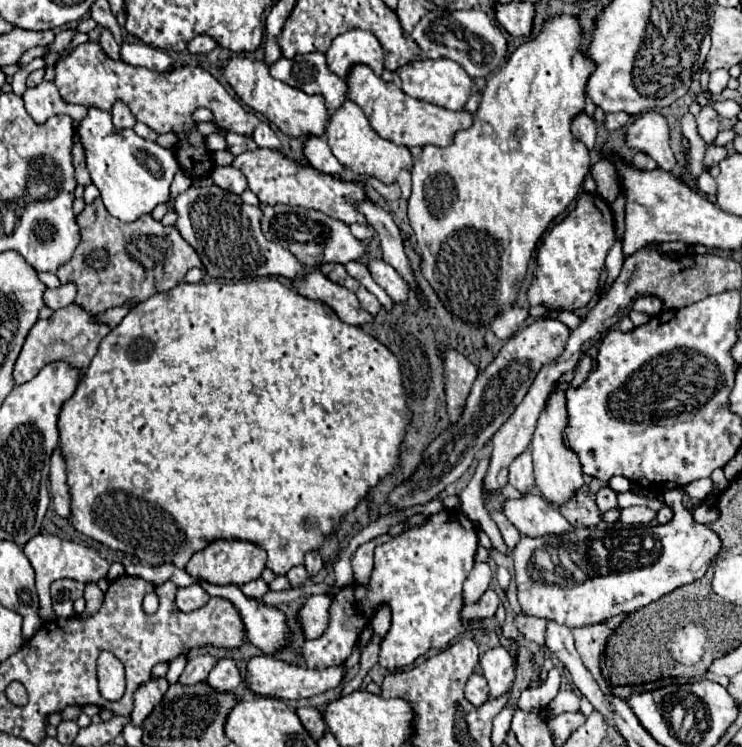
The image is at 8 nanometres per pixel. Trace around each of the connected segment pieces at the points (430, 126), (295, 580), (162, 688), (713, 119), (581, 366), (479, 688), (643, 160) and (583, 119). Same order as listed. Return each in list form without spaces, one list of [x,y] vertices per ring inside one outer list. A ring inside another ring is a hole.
[[[362,63],[354,65],[346,75],[346,97],[362,107],[372,129],[382,139],[388,139],[402,147],[426,147],[426,145],[446,147],[452,143],[456,131],[472,125],[472,113],[448,111],[438,105],[414,99],[394,83],[388,83],[382,77],[374,75],[372,69]]]
[[[298,565],[298,567],[292,567],[292,569],[286,573],[286,577],[290,579],[292,587],[298,587],[298,585],[302,585],[302,583],[308,579],[308,573],[306,573],[304,565]]]
[[[164,677],[150,679],[134,693],[134,711],[132,711],[132,725],[142,725],[142,721],[148,717],[148,713],[154,709],[154,705],[160,701],[160,697],[166,693],[168,681]]]
[[[702,105],[700,113],[696,115],[696,121],[698,121],[698,131],[704,137],[704,141],[712,143],[719,133],[720,117],[718,113],[710,105]]]
[[[586,353],[582,359],[580,359],[580,363],[578,363],[578,369],[576,369],[576,375],[574,375],[574,379],[572,379],[572,387],[576,387],[576,385],[582,385],[582,381],[584,381],[584,377],[590,373],[590,369],[592,369],[592,359],[590,359],[590,355]]]
[[[476,673],[470,675],[470,679],[466,683],[466,699],[474,707],[480,707],[480,705],[484,705],[490,699],[490,695],[488,695],[488,683],[484,681],[482,675],[476,675]]]
[[[636,153],[632,165],[634,165],[636,169],[640,169],[640,171],[652,171],[652,169],[658,167],[656,161],[652,161],[652,157],[648,157],[646,153]]]
[[[580,113],[578,117],[574,117],[574,121],[572,121],[572,133],[588,149],[594,149],[594,145],[596,145],[596,123],[586,113]]]

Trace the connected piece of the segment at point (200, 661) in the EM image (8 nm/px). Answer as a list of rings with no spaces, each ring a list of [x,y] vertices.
[[[204,653],[204,655],[196,655],[192,659],[188,659],[186,663],[186,669],[184,673],[180,675],[180,681],[184,681],[184,685],[194,685],[194,683],[200,683],[208,677],[208,673],[212,671],[212,667],[216,665],[216,657],[210,655],[210,653]]]

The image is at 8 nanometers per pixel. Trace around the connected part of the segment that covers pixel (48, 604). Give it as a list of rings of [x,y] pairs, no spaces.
[[[42,533],[34,535],[24,545],[24,553],[26,553],[26,557],[30,559],[30,563],[36,571],[36,591],[38,591],[38,599],[40,599],[38,617],[42,621],[52,621],[56,618],[50,596],[50,585],[56,579],[74,579],[74,581],[80,581],[80,583],[96,583],[96,581],[106,577],[108,567],[110,567],[110,563],[104,557],[100,557],[92,547],[76,543],[76,541],[62,539],[58,535],[42,535]]]

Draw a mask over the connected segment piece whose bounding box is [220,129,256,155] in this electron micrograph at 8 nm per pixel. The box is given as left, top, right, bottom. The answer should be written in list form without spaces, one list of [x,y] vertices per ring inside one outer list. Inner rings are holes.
[[[224,129],[220,131],[220,135],[226,137],[226,141],[228,141],[228,151],[234,153],[234,155],[240,155],[240,153],[244,153],[244,151],[256,149],[256,143],[252,141],[252,137],[240,137],[240,135],[230,133],[230,131],[224,131]]]

